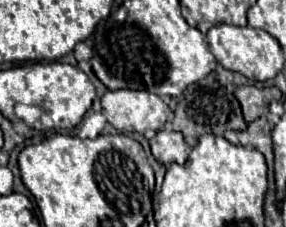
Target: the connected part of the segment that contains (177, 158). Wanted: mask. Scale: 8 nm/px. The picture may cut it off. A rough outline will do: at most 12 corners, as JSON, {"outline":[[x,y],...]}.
{"outline":[[160,130],[150,140],[152,156],[168,164],[186,162],[180,132]]}

